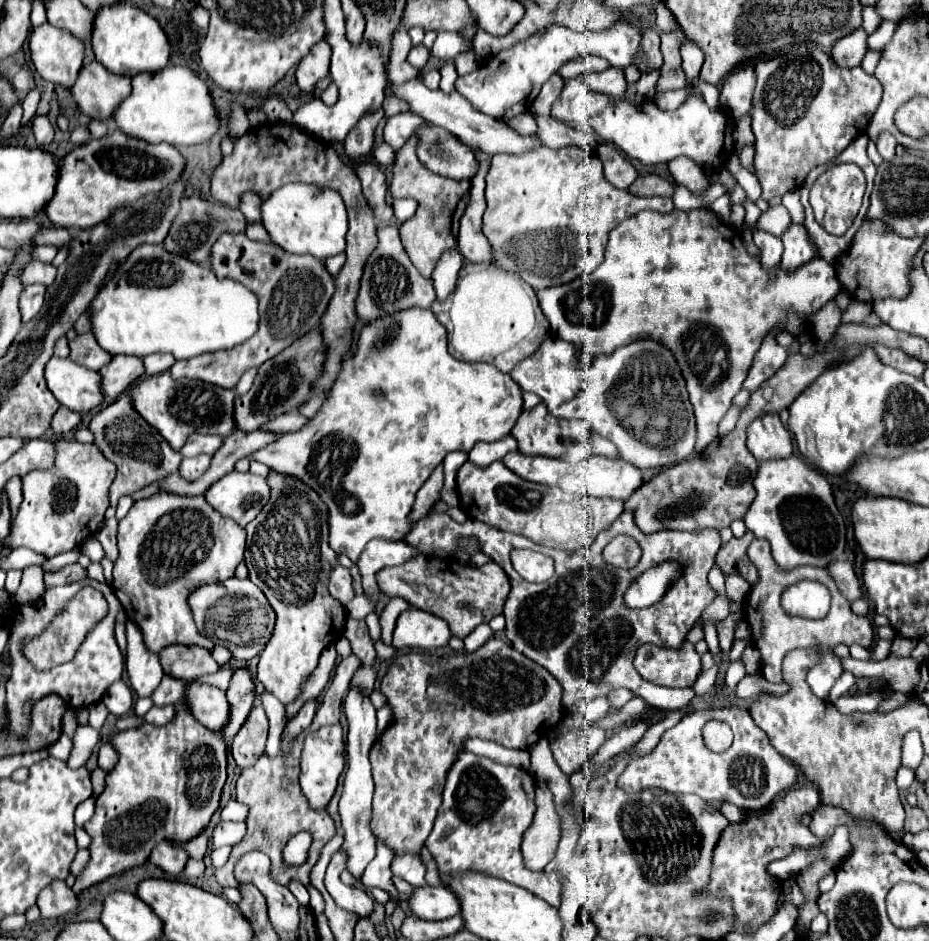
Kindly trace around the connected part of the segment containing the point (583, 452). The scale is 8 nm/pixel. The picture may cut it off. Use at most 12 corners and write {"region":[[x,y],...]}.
{"region":[[523,410],[511,432],[519,450],[575,462],[591,454],[583,420]]}

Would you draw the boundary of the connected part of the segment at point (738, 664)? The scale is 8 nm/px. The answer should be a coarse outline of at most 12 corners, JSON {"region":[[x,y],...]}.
{"region":[[742,660],[730,664],[725,683],[735,689],[746,675]]}

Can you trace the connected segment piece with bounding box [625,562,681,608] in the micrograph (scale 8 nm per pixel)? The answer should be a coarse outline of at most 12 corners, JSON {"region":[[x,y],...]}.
{"region":[[669,562],[643,572],[627,590],[629,608],[655,604],[681,568]]}

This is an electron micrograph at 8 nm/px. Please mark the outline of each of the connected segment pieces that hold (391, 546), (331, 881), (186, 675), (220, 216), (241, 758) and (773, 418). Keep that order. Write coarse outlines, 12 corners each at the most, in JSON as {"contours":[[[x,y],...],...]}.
{"contours":[[[371,540],[357,566],[363,590],[375,600],[375,574],[399,566],[419,550],[391,540]],[[339,850],[327,868],[325,888],[339,908],[359,918],[371,914],[375,900],[363,888],[345,886]],[[201,646],[159,652],[165,674],[187,682],[219,670]],[[201,196],[181,202],[167,252],[207,264],[221,232],[243,232],[241,210]],[[253,704],[231,744],[237,766],[263,754],[267,716]],[[779,414],[749,424],[747,448],[757,460],[793,454]]]}

